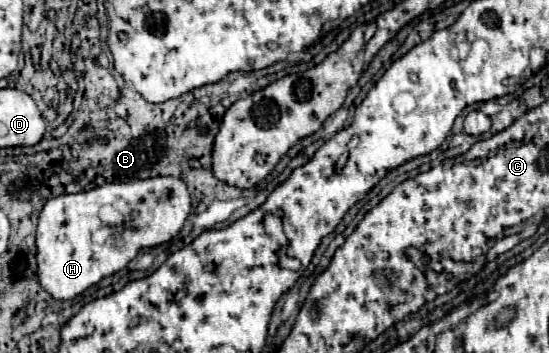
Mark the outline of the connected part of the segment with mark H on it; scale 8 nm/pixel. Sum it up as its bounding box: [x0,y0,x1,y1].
[37,177,189,299]

